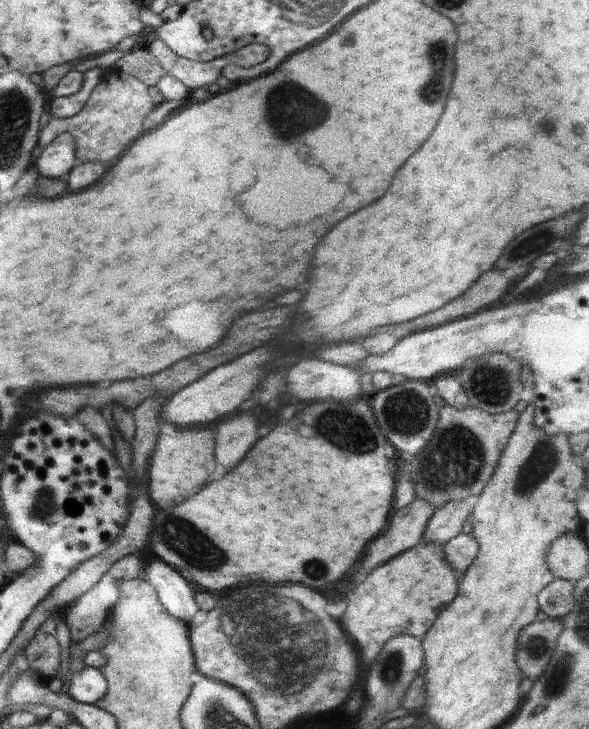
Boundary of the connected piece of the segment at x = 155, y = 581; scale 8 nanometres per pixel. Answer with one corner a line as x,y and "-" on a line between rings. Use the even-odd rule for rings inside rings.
150,557
150,560
146,561
144,564
146,579
156,589
164,608
172,616
188,622
199,610
191,583
160,560
153,560

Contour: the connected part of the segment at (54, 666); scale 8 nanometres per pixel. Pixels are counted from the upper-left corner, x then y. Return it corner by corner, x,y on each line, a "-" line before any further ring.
44,632
35,634
22,652
25,667
46,680
56,676
62,650
54,635

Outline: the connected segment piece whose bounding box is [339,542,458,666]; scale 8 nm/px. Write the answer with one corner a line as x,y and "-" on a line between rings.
420,542
416,548
368,574
354,594
348,596
346,611
339,614
346,634
350,634
360,648
364,666
374,664
378,652
392,636
426,634
438,616
438,604
450,604
456,598
458,584
454,576
454,570
442,556
442,546
430,542

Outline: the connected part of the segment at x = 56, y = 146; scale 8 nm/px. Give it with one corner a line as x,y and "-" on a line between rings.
59,134
52,143
43,146
42,152
34,160
35,167
46,178
62,178
68,174
76,162
74,142
69,134

